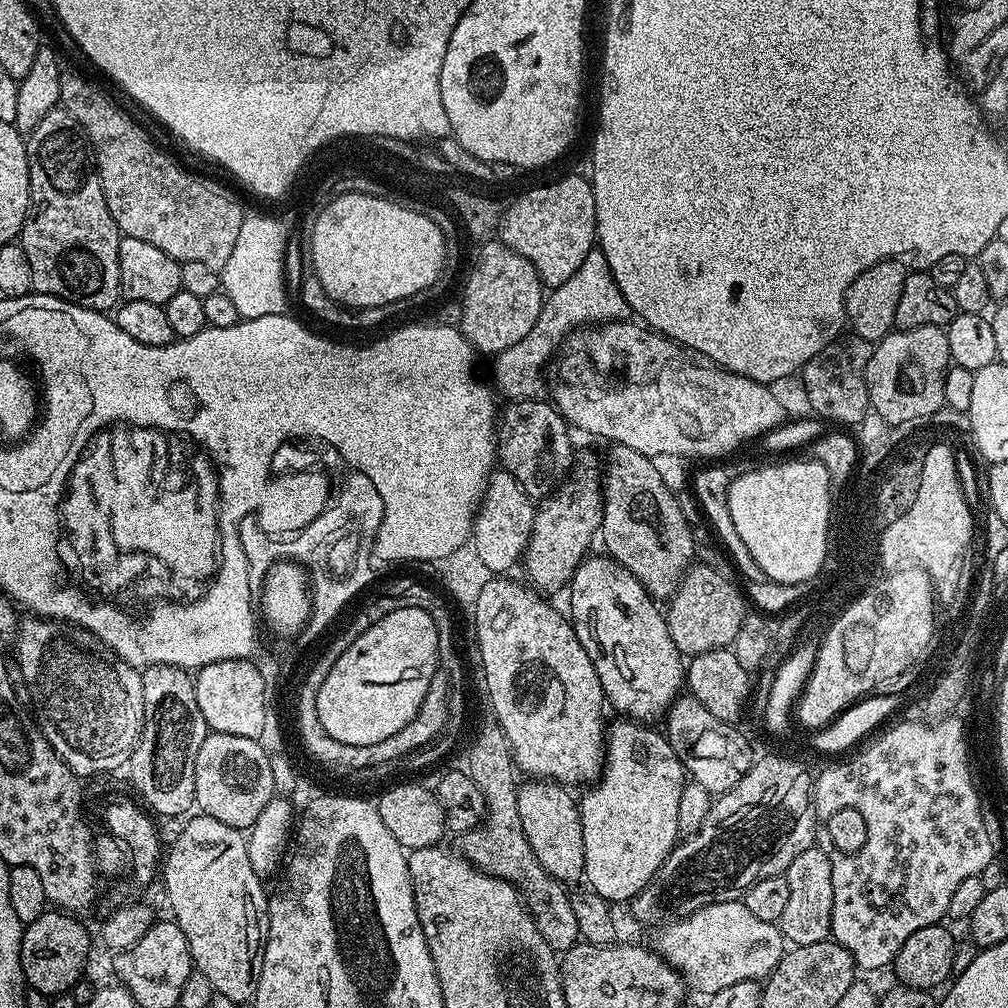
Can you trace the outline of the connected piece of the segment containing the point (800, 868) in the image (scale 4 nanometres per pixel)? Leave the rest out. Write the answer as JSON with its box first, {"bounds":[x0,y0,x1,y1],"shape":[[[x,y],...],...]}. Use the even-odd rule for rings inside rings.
{"bounds":[778,848,833,945],"shape":[[[807,848],[787,868],[784,875],[789,883],[789,904],[778,922],[780,932],[791,945],[809,945],[829,939],[833,914],[833,867],[825,849]]]}

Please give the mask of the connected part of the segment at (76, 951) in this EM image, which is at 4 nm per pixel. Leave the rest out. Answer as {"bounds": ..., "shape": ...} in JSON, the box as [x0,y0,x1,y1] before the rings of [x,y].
{"bounds":[22,910,88,998],"shape":[[[45,910],[41,916],[34,918],[34,922],[30,922],[24,929],[22,934],[22,970],[24,971],[24,978],[28,988],[38,990],[42,994],[46,994],[49,998],[54,996],[62,996],[71,993],[73,986],[82,979],[85,975],[84,967],[88,964],[88,932],[79,924],[75,915],[69,914],[63,910]]]}

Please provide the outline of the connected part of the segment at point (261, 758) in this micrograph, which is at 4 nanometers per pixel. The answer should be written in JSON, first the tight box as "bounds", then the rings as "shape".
{"bounds":[194,731,277,829],"shape":[[[209,731],[207,738],[198,749],[198,758],[194,758],[194,790],[196,791],[195,807],[201,813],[216,818],[236,829],[251,829],[252,823],[262,814],[262,806],[274,799],[277,791],[274,777],[270,770],[270,752],[263,748],[260,740],[242,738],[238,734],[222,734]]]}

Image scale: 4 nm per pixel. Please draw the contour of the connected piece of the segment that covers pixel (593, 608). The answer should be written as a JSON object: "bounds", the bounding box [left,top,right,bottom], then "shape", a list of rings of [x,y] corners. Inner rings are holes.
{"bounds":[568,554,686,722],"shape":[[[589,554],[585,556],[584,561],[574,570],[570,581],[568,592],[568,604],[572,607],[570,611],[570,623],[572,629],[576,631],[578,642],[582,642],[582,650],[586,650],[586,654],[590,654],[590,662],[594,662],[594,670],[598,670],[598,682],[602,682],[602,690],[604,691],[604,699],[621,717],[635,720],[637,722],[656,722],[652,720],[663,721],[668,715],[668,708],[676,701],[677,696],[681,695],[682,689],[686,684],[686,664],[682,659],[682,654],[674,646],[674,638],[670,638],[670,630],[668,629],[668,621],[665,613],[662,611],[661,605],[653,600],[652,595],[648,593],[642,586],[642,582],[638,582],[638,578],[634,578],[634,574],[630,570],[626,570],[626,566],[622,566],[617,560],[612,559],[607,554]]]}

